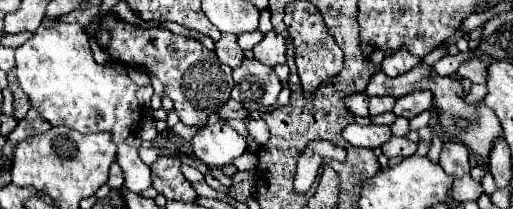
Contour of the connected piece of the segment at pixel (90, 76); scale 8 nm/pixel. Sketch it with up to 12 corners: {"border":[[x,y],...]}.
{"border":[[80,24],[16,48],[18,84],[52,126],[112,132],[123,186],[150,167],[125,140],[138,86],[96,64]]}

